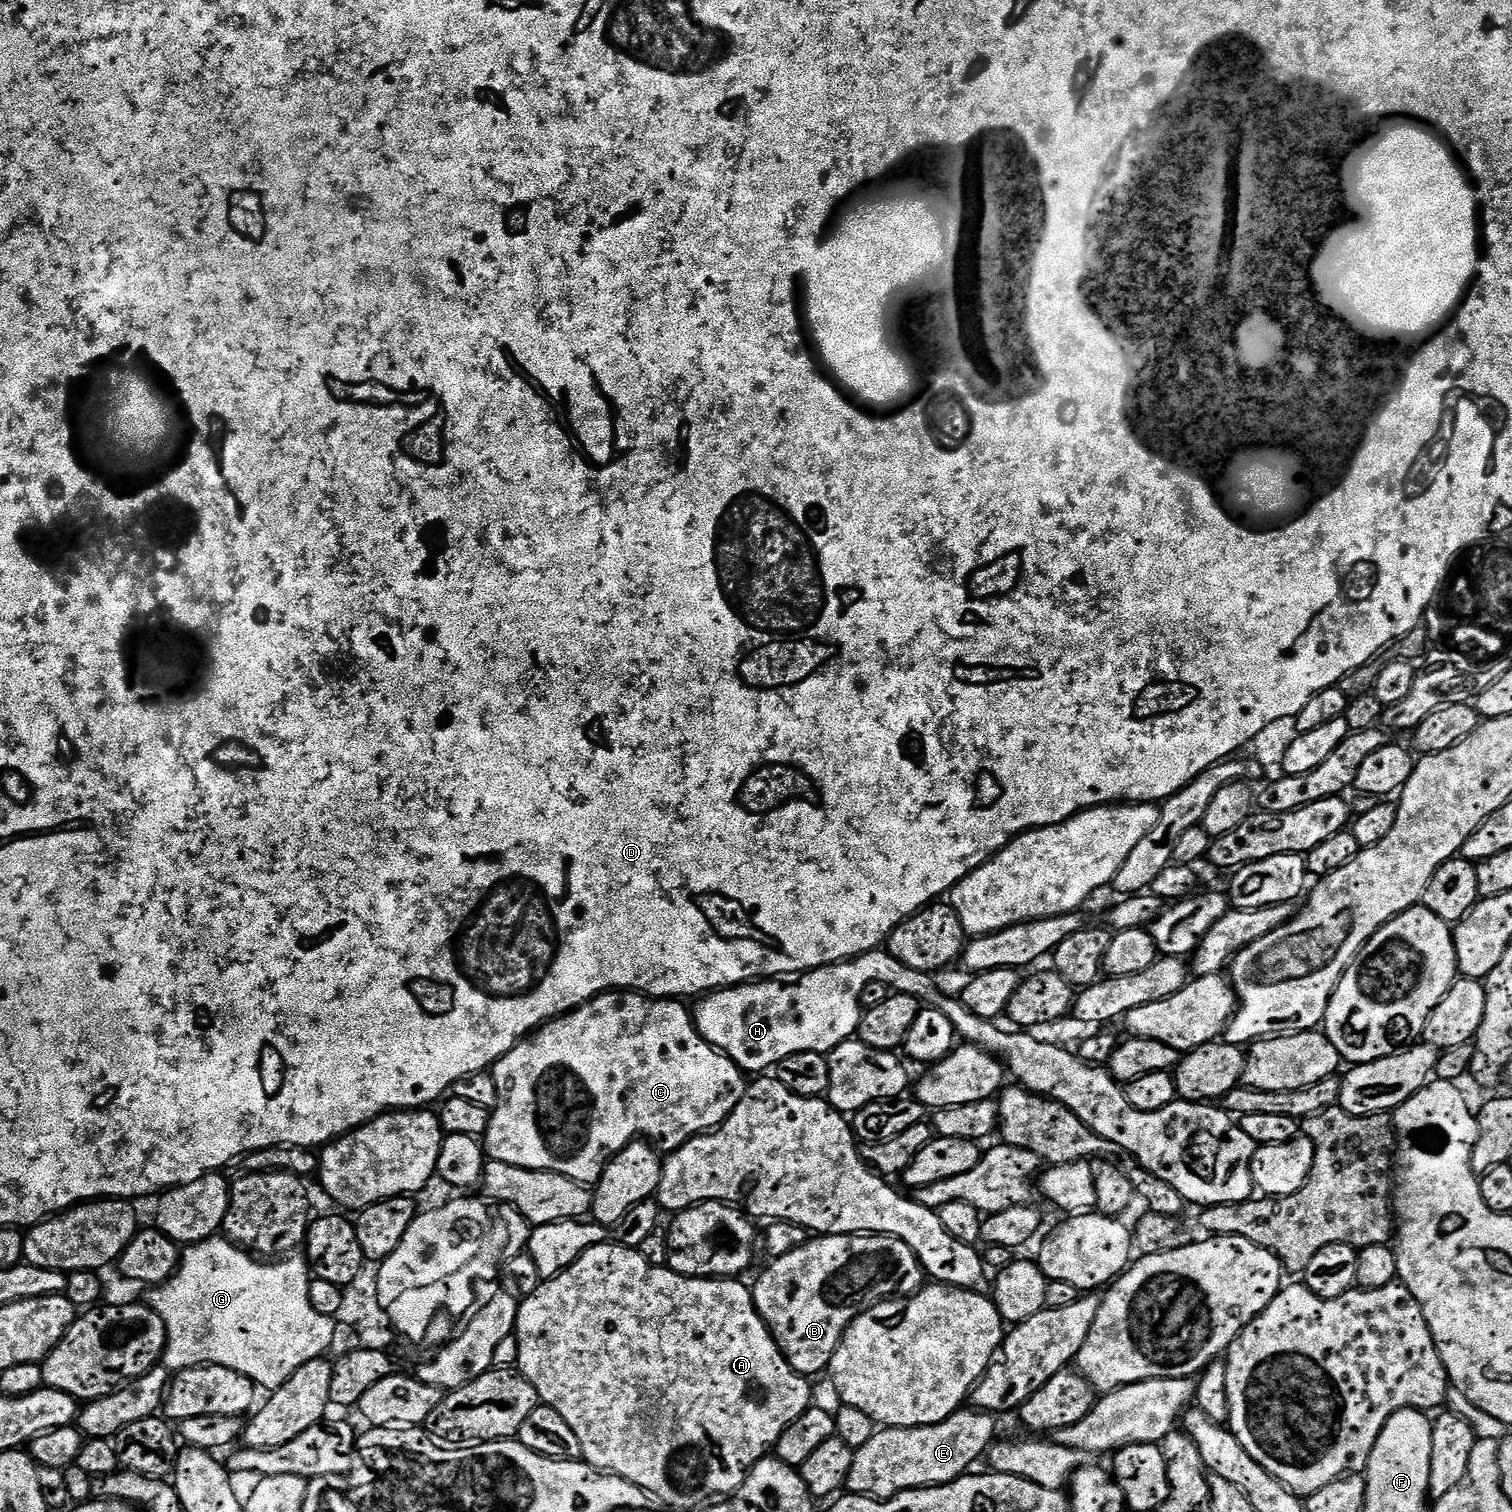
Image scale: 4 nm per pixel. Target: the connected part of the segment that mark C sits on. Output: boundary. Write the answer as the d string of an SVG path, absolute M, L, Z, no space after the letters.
M617 990L603 992L593 1000L586 1001L581 1008L567 1012L564 1016L540 1025L530 1036L518 1041L501 1060L492 1065L490 1071L494 1078L494 1086L498 1086L498 1098L495 1108L491 1109L490 1126L484 1131L482 1143L488 1160L506 1162L510 1166L518 1166L526 1170L539 1172L557 1172L574 1182L585 1186L595 1185L606 1166L637 1138L651 1142L661 1153L671 1154L681 1148L687 1140L711 1132L720 1127L724 1119L738 1106L746 1091L746 1076L741 1068L725 1054L720 1052L706 1038L702 1038L692 1019L692 1013L683 1008L679 999L661 1000L638 992Z

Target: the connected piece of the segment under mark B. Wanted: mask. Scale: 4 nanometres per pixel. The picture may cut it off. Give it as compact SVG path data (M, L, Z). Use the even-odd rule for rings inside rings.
M861 1234L859 1236L822 1236L817 1235L810 1238L802 1246L798 1246L798 1250L790 1250L790 1254L782 1254L775 1257L771 1261L772 1265L757 1278L756 1284L751 1285L752 1301L756 1303L758 1314L766 1322L766 1326L770 1330L770 1334L774 1338L776 1345L782 1350L782 1354L786 1358L786 1362L790 1362L792 1369L800 1376L815 1378L820 1371L827 1369L831 1365L836 1347L840 1344L840 1339L844 1337L844 1331L852 1325L854 1318L858 1318L862 1312L870 1310L874 1305L895 1297L897 1293L901 1297L907 1298L914 1292L920 1291L926 1283L926 1273L921 1268L918 1258L914 1254L914 1250L910 1250L910 1246L906 1246L906 1242L902 1242L897 1236L878 1236L875 1234Z

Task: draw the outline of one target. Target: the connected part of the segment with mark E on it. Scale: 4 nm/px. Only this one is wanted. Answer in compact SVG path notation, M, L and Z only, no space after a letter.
M961 1410L950 1414L937 1424L918 1426L917 1428L886 1428L881 1427L866 1442L866 1446L854 1451L854 1462L850 1462L850 1474L846 1485L847 1491L853 1496L868 1496L871 1500L889 1500L899 1492L909 1492L915 1488L936 1488L939 1484L948 1484L952 1480L965 1475L976 1459L983 1457L997 1439L997 1417L991 1412L979 1410Z

